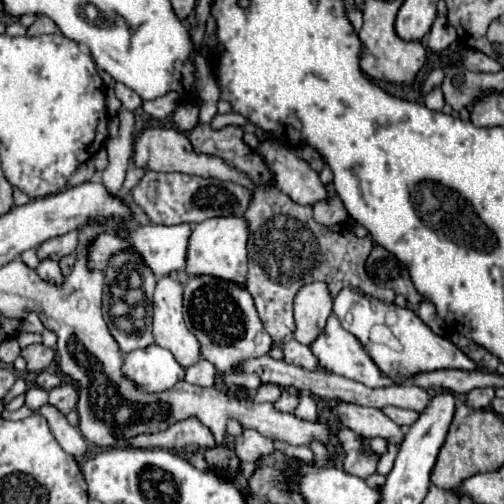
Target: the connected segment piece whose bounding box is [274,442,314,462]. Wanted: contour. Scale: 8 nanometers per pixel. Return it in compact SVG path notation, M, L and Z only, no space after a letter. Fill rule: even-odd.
M274 442L276 450L284 452L286 456L292 456L292 458L298 458L302 462L312 462L314 456L312 456L312 450L308 446L292 446L288 442Z

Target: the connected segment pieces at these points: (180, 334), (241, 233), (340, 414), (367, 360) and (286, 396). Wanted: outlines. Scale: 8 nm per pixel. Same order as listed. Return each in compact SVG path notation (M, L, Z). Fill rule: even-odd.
M164 276L156 284L156 292L154 292L154 340L156 340L158 346L170 350L174 354L176 362L184 370L190 368L190 366L194 366L194 364L198 364L202 360L200 342L186 328L184 318L182 318L182 286L174 278L170 278L170 276Z
M220 216L220 218L208 218L194 226L188 246L188 262L186 270L192 276L208 274L222 280L232 282L244 282L248 272L248 260L246 260L246 242L248 242L248 222L244 216Z
M340 404L334 410L334 416L358 436L364 438L384 438L388 444L402 444L404 430L394 424L388 416L384 416L376 408L360 408L354 404Z
M330 316L328 318L328 324L324 328L324 332L318 336L318 340L312 344L312 352L316 354L320 366L328 372L334 372L334 374L340 374L344 378L350 378L350 380L356 380L356 382L362 382L370 388L378 388L378 386L392 386L392 378L388 378L386 374L380 372L380 368L374 364L374 360L368 356L366 348L360 344L360 340L346 332L342 328L342 324L338 322L336 316Z
M282 390L282 396L274 402L274 408L278 412L294 412L298 406L298 398L296 398L296 392L288 392L288 390Z

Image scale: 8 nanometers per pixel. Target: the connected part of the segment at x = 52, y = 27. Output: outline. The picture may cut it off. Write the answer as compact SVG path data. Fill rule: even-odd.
M40 16L30 28L28 28L28 36L40 36L40 34L54 34L58 32L58 26L48 18L48 16Z

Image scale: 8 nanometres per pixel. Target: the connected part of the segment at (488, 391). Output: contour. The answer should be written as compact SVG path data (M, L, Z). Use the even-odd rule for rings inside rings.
M476 388L466 394L466 406L474 410L486 410L490 408L490 402L494 400L494 390L492 388Z

